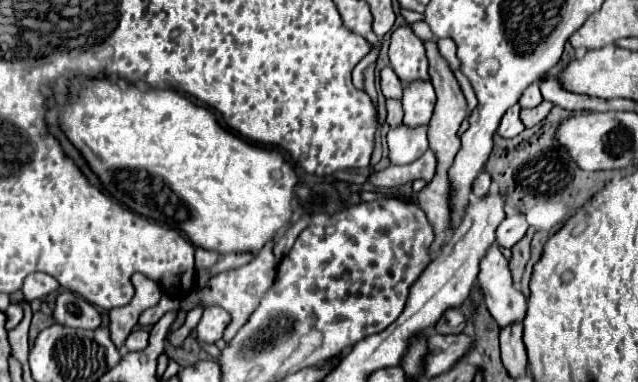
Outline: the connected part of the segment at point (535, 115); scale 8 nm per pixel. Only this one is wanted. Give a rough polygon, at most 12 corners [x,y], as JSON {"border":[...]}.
{"border":[[548,100],[536,108],[522,110],[520,120],[526,128],[542,122],[554,104]]}

